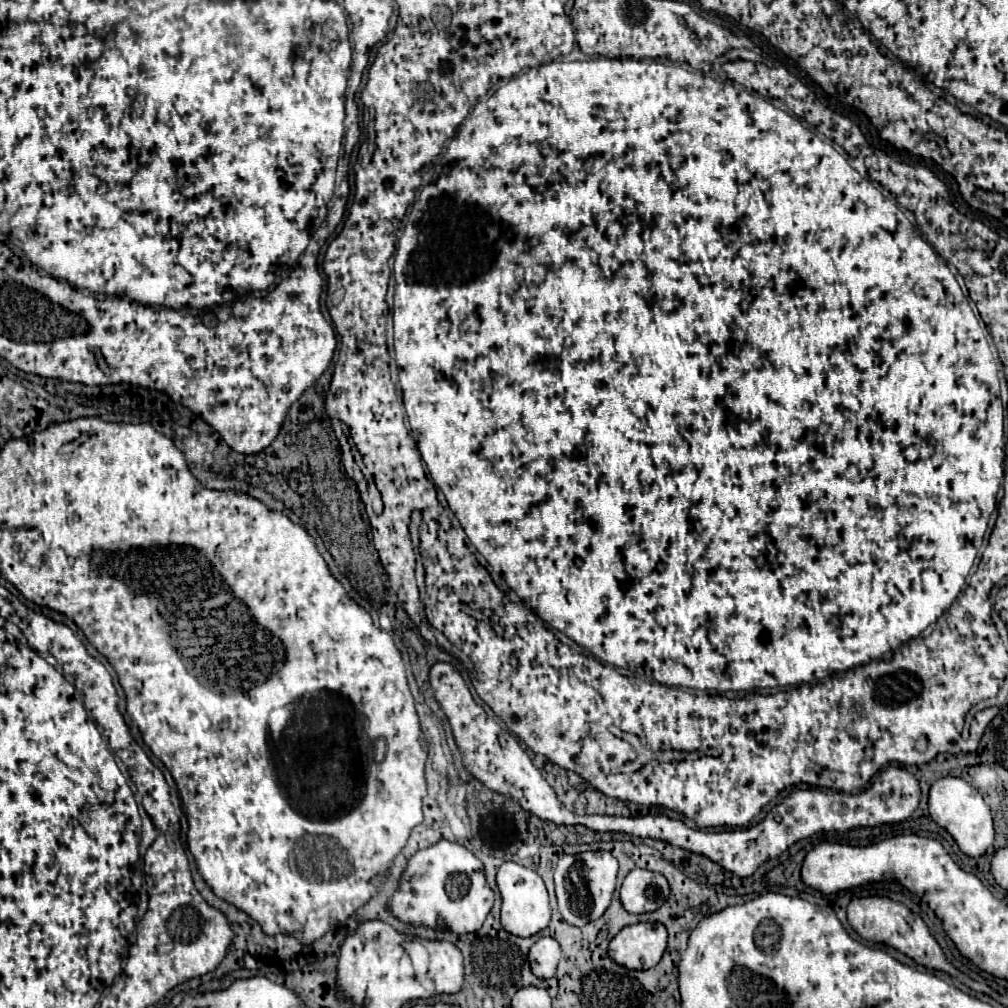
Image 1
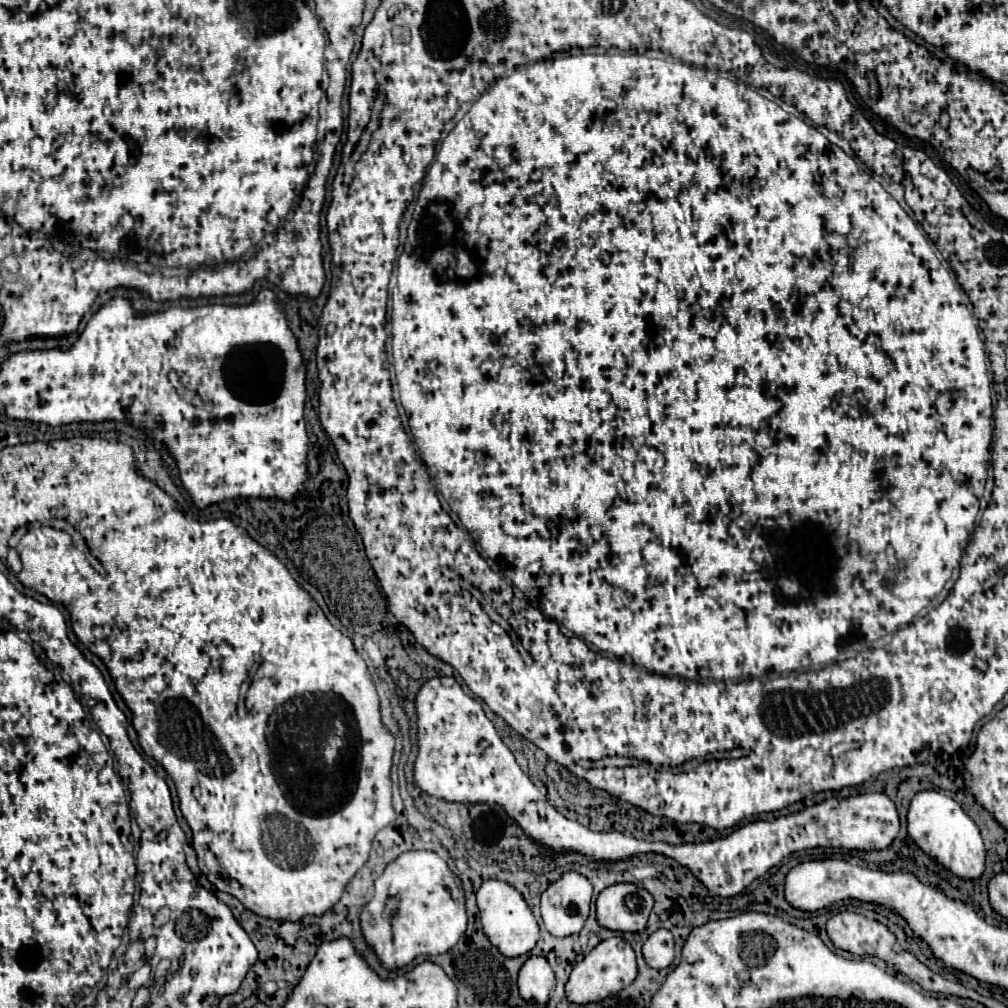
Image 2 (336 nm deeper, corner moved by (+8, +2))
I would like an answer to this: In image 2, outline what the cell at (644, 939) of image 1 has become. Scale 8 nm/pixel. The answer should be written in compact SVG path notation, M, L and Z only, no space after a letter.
M621 936L603 940L599 946L595 946L571 972L567 984L565 984L565 998L573 1004L593 1004L601 1002L607 996L617 994L621 988L629 986L637 976L637 962L635 952Z

